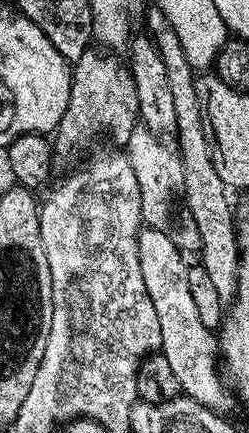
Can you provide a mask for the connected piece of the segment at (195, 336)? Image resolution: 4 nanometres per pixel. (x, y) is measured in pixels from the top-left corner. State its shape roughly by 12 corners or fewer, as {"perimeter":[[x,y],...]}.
{"perimeter":[[138,232],[160,355],[184,395],[224,413],[219,340],[199,322],[186,257]]}

